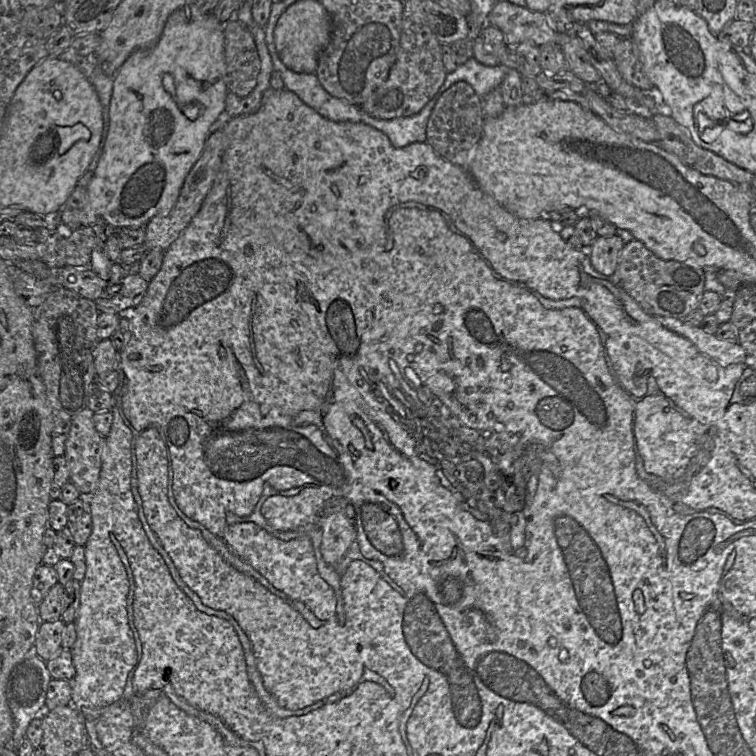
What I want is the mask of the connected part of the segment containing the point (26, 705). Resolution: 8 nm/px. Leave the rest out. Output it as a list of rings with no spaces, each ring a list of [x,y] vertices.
[[[35,653],[27,655],[12,670],[6,690],[14,721],[11,748],[18,749],[31,721],[43,715],[51,679],[46,662]]]

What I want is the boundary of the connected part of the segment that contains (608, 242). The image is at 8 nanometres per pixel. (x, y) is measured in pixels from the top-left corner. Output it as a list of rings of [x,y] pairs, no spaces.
[[[614,234],[598,236],[589,247],[585,247],[585,250],[590,264],[597,273],[613,277],[623,246],[622,239]]]

